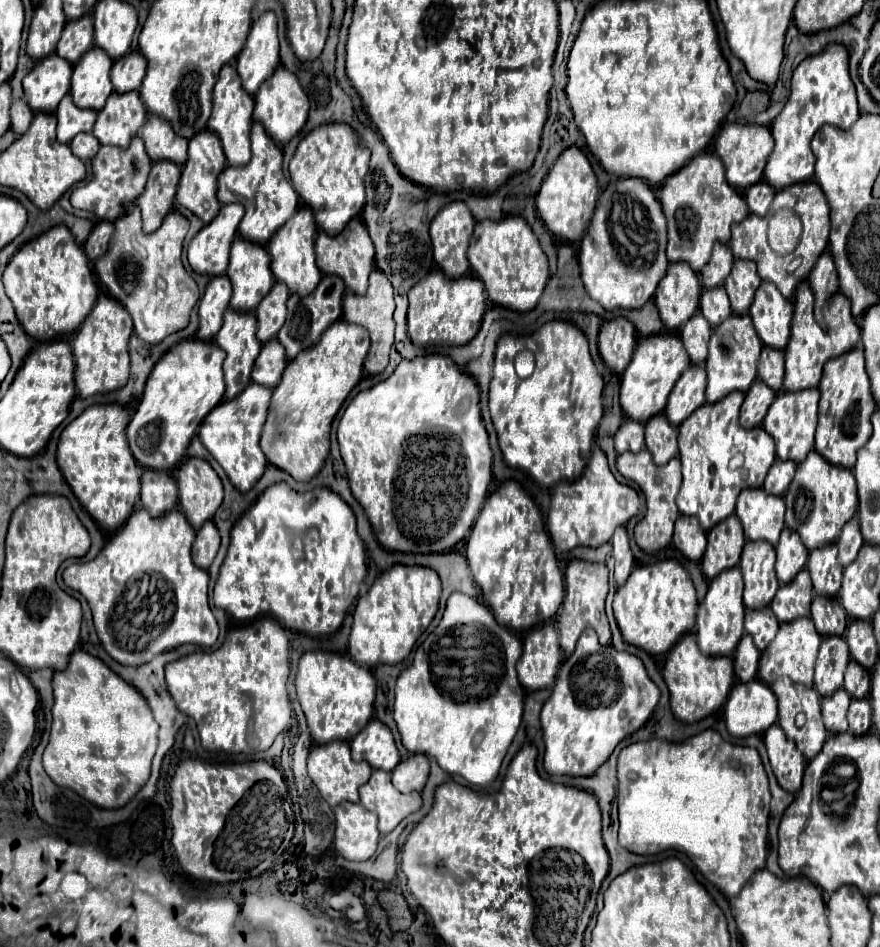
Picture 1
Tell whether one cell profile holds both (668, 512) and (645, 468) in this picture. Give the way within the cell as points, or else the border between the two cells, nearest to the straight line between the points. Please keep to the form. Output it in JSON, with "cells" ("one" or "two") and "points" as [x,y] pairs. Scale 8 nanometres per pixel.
{"cells":"one","points":[[649,492]]}

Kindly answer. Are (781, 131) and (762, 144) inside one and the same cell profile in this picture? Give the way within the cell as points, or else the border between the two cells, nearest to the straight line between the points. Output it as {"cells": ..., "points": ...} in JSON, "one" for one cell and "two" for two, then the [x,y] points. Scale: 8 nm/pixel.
{"cells":"two","points":[[763,179],[764,168],[766,167],[769,155],[772,153],[772,150],[774,149],[774,139],[770,134],[769,125]]}

